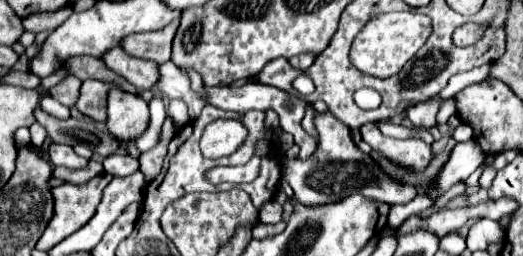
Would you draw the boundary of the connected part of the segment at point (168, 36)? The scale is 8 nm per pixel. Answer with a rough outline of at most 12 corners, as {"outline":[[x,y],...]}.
{"outline":[[179,19],[159,31],[129,35],[121,47],[133,57],[163,63]]}

